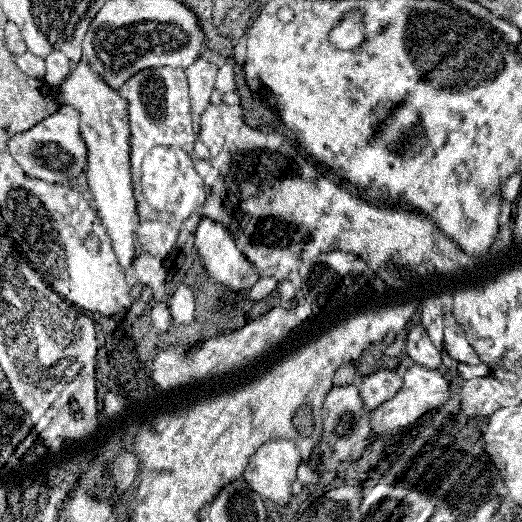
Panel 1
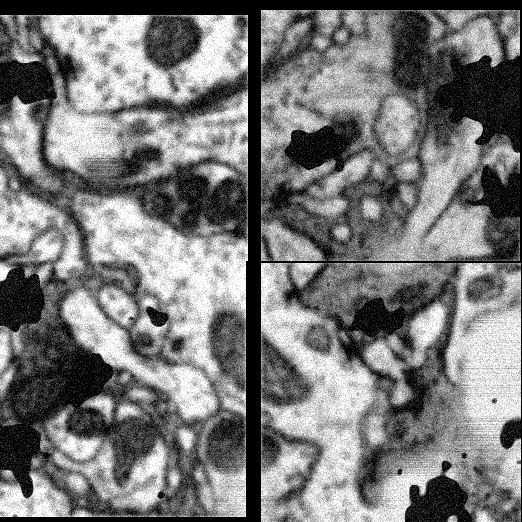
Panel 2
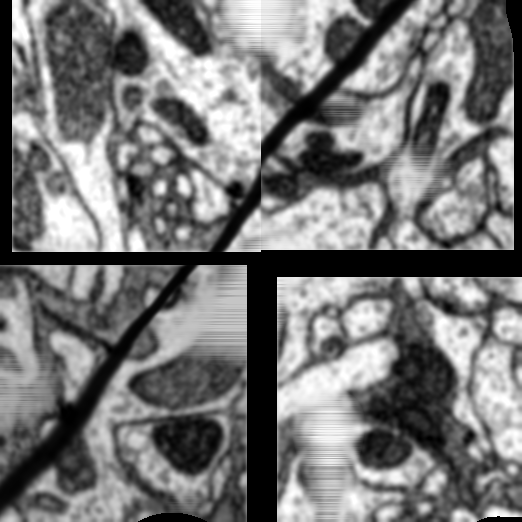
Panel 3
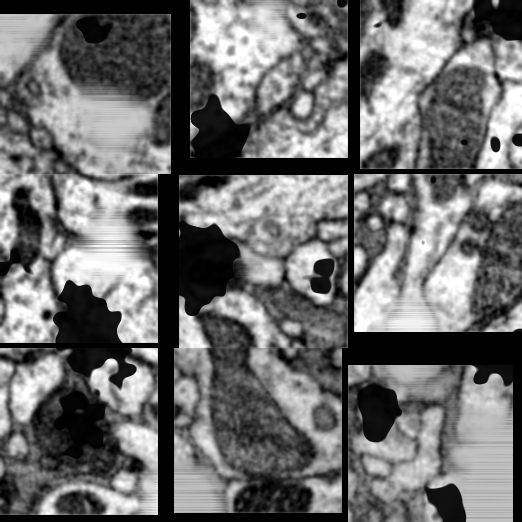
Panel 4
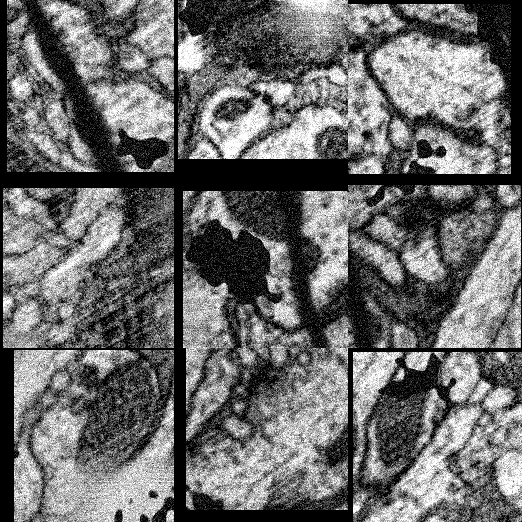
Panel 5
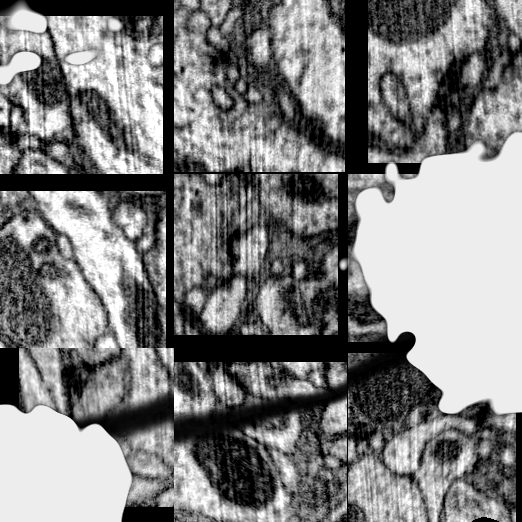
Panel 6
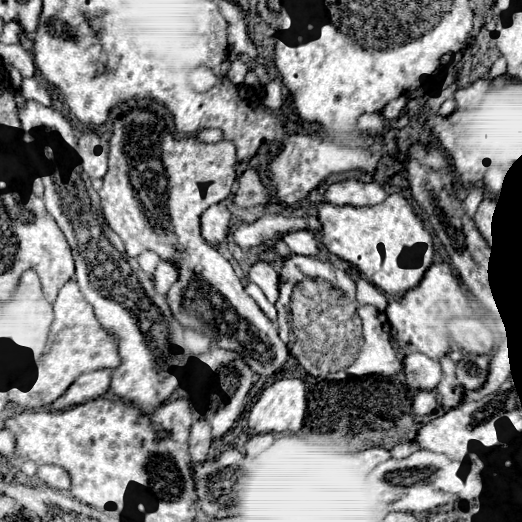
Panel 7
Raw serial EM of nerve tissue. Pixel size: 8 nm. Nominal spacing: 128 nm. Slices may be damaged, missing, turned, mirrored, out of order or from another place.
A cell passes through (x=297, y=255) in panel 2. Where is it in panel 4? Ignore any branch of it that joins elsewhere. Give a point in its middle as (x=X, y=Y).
(x=294, y=331)

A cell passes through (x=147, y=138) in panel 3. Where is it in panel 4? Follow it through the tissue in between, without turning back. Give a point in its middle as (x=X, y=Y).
(x=400, y=181)

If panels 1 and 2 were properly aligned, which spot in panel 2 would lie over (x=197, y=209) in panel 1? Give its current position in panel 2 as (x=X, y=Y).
(x=374, y=145)

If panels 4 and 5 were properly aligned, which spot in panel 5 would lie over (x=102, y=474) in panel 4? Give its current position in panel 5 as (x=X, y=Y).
(x=284, y=74)

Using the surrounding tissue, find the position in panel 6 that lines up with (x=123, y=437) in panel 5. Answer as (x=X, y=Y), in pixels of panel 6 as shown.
(x=4, y=301)

